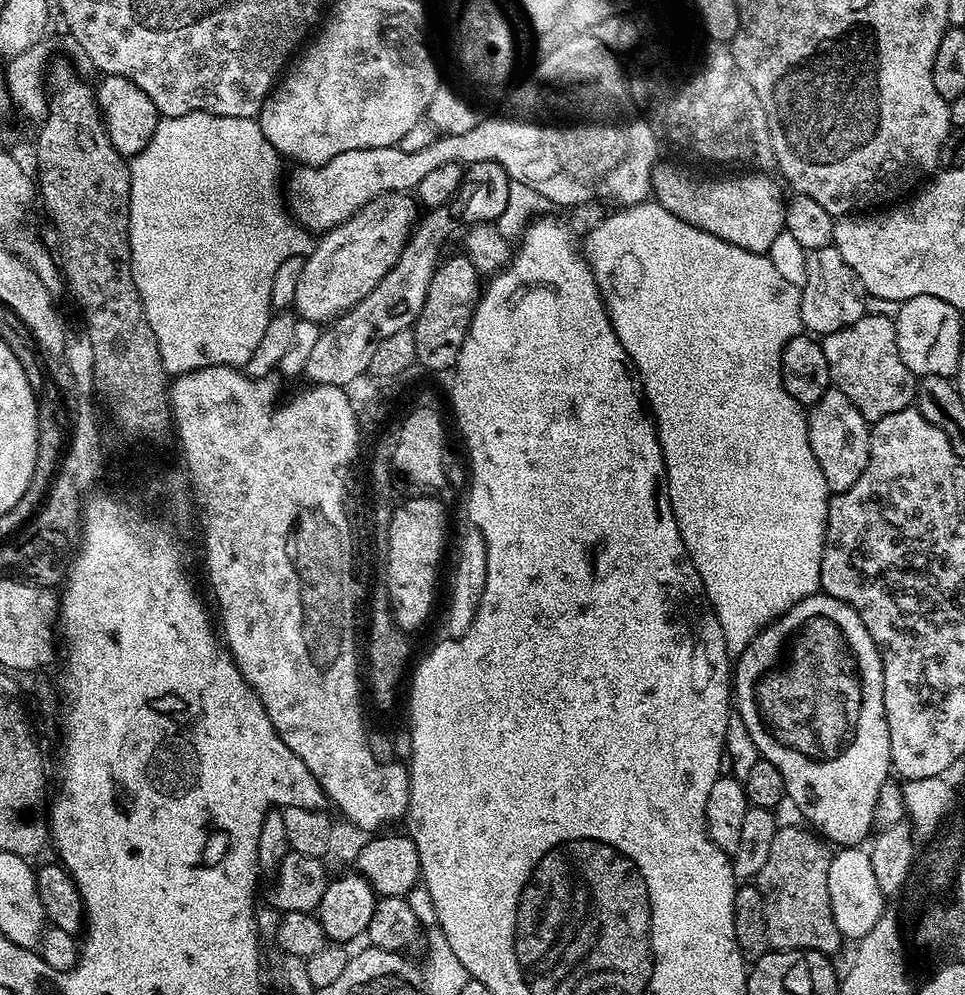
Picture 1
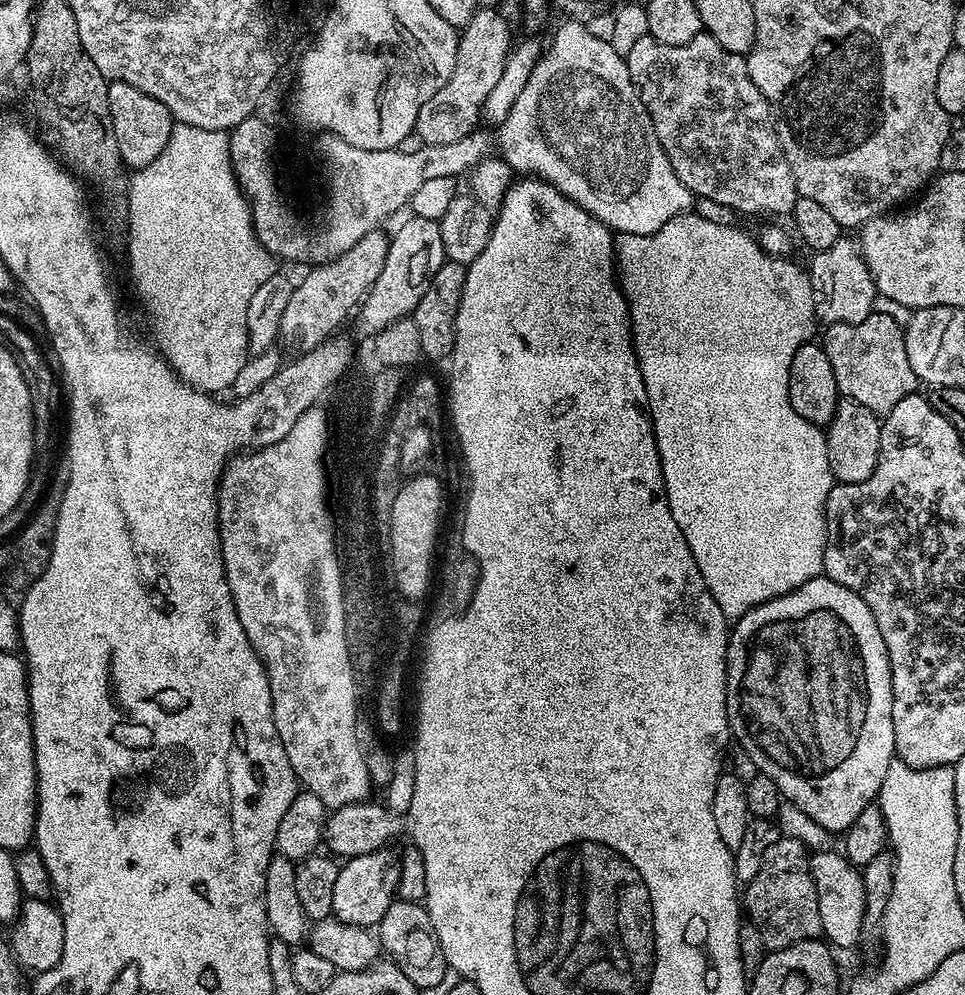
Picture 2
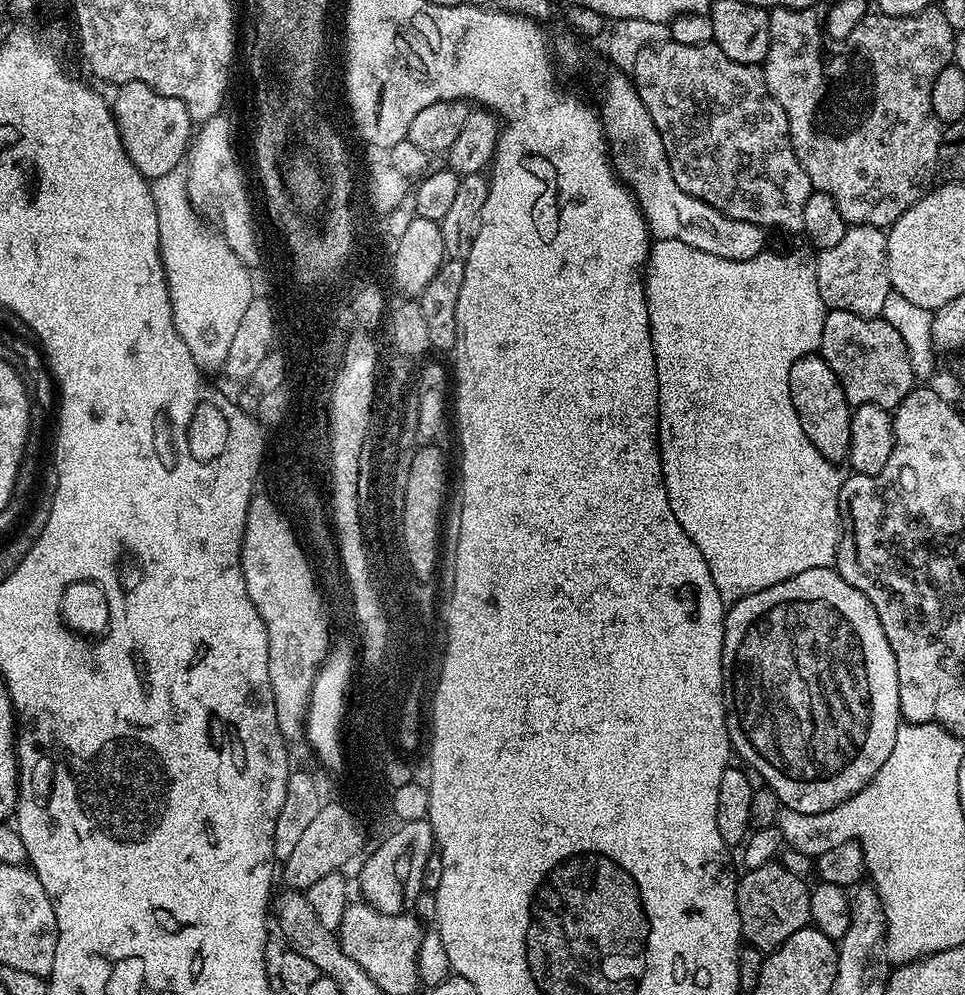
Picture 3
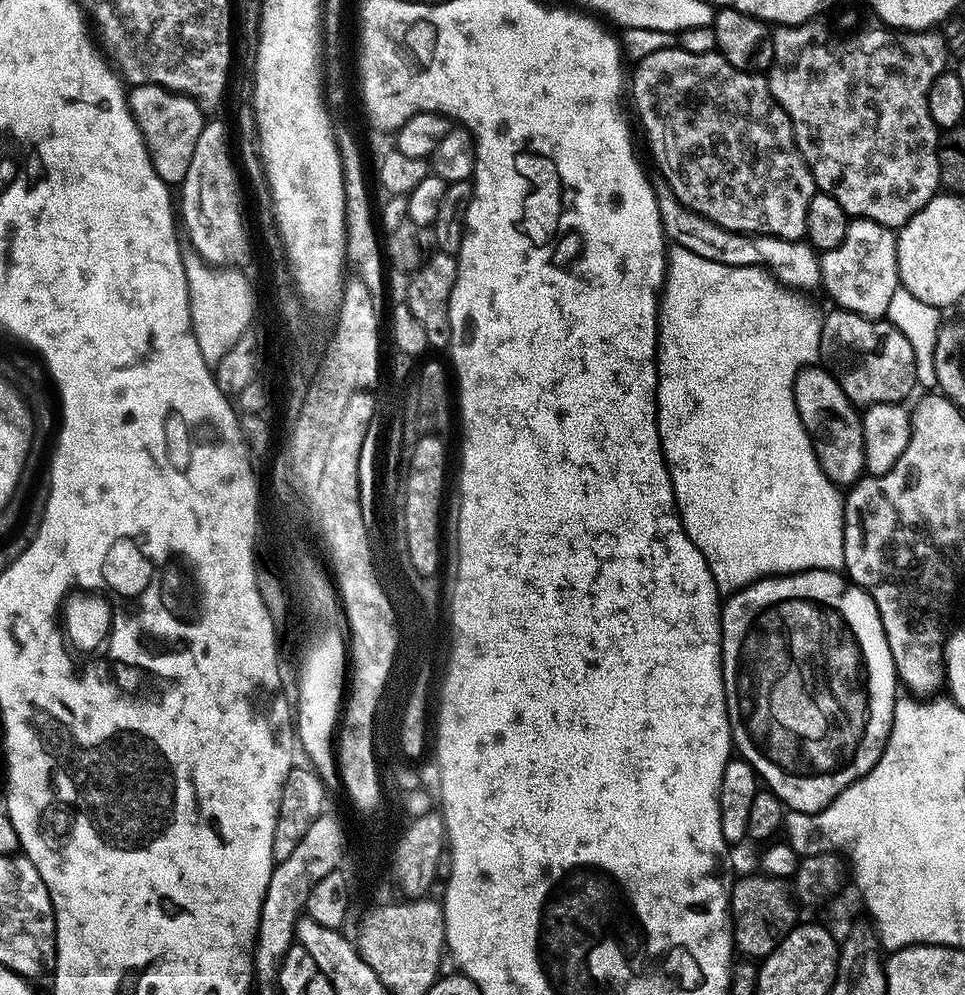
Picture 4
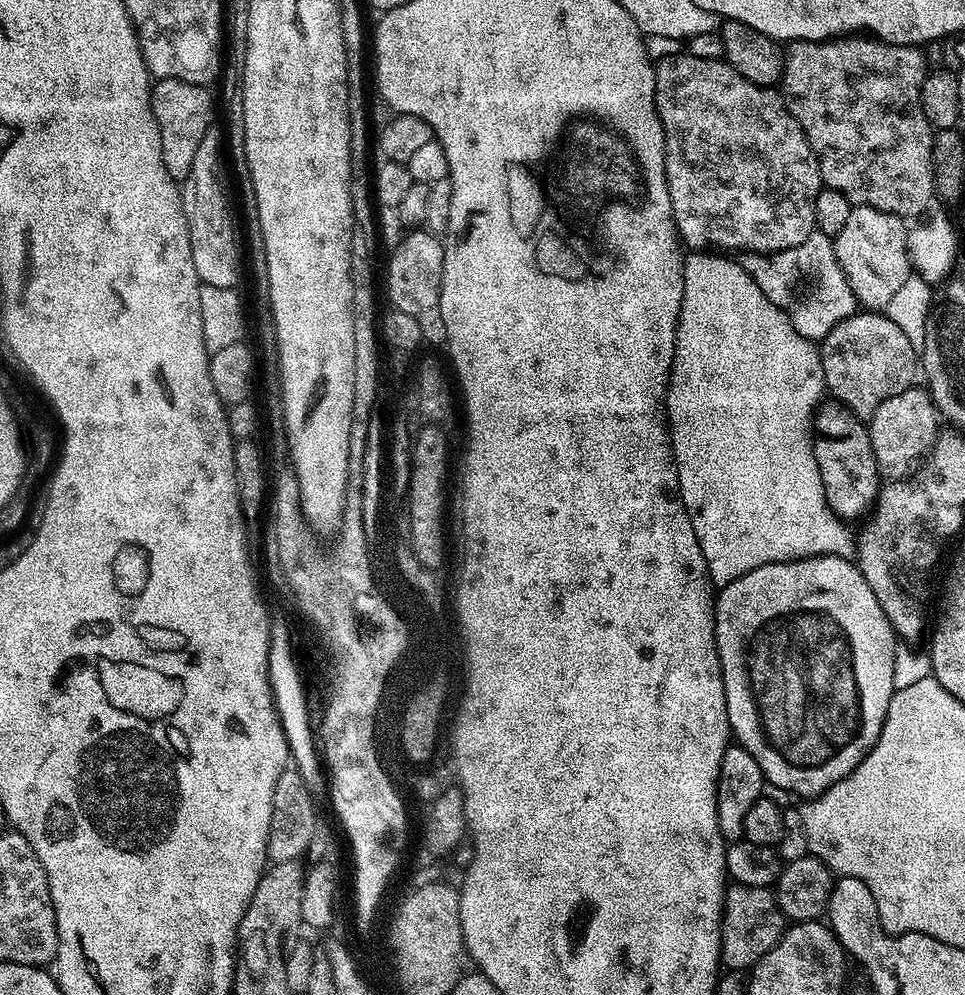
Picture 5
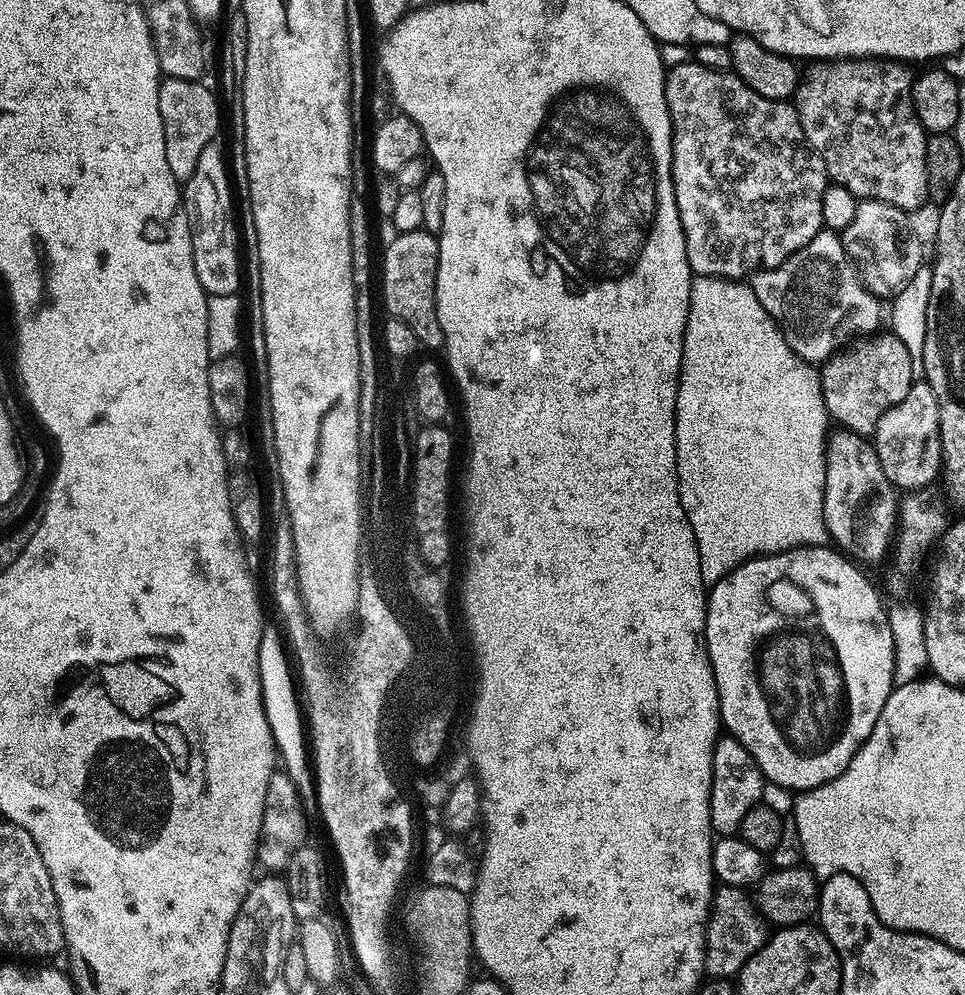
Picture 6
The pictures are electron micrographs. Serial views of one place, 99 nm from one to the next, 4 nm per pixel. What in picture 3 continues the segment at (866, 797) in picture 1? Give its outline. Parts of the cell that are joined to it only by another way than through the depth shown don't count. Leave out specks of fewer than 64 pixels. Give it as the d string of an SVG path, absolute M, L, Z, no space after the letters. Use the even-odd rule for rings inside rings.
M835 567L815 568L814 570L806 570L802 574L798 574L794 578L790 578L786 582L778 582L774 586L770 586L766 590L758 590L754 594L750 594L746 598L737 600L735 604L727 609L724 617L724 671L726 673L726 711L728 713L728 738L731 747L745 760L743 763L749 769L758 774L762 774L765 785L772 789L772 792L781 802L781 805L790 810L798 810L802 814L822 814L836 808L838 805L846 802L851 796L862 791L868 783L874 778L874 774L878 774L878 770L882 770L882 762L886 762L886 758L890 758L890 750L894 750L894 738L898 734L902 717L900 714L900 699L898 698L898 670L894 662L894 650L890 650L890 642L886 642L886 634L882 630L882 622L878 618L878 614L874 610L874 606L870 602L870 598L866 598L866 594L862 594L862 590L854 590L854 586L850 586L850 582L846 582L846 578L842 578Z

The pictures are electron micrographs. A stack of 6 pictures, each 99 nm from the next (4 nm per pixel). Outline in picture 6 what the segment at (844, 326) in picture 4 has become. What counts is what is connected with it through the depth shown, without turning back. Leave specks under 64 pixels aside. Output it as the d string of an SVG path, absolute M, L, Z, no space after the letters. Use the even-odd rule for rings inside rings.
M893 334L883 336L869 339L865 348L856 348L849 356L833 356L819 369L829 421L836 423L837 420L841 429L856 432L865 438L875 433L882 414L886 414L890 406L902 402L902 398L910 394L910 386L914 383L911 356L906 346Z

